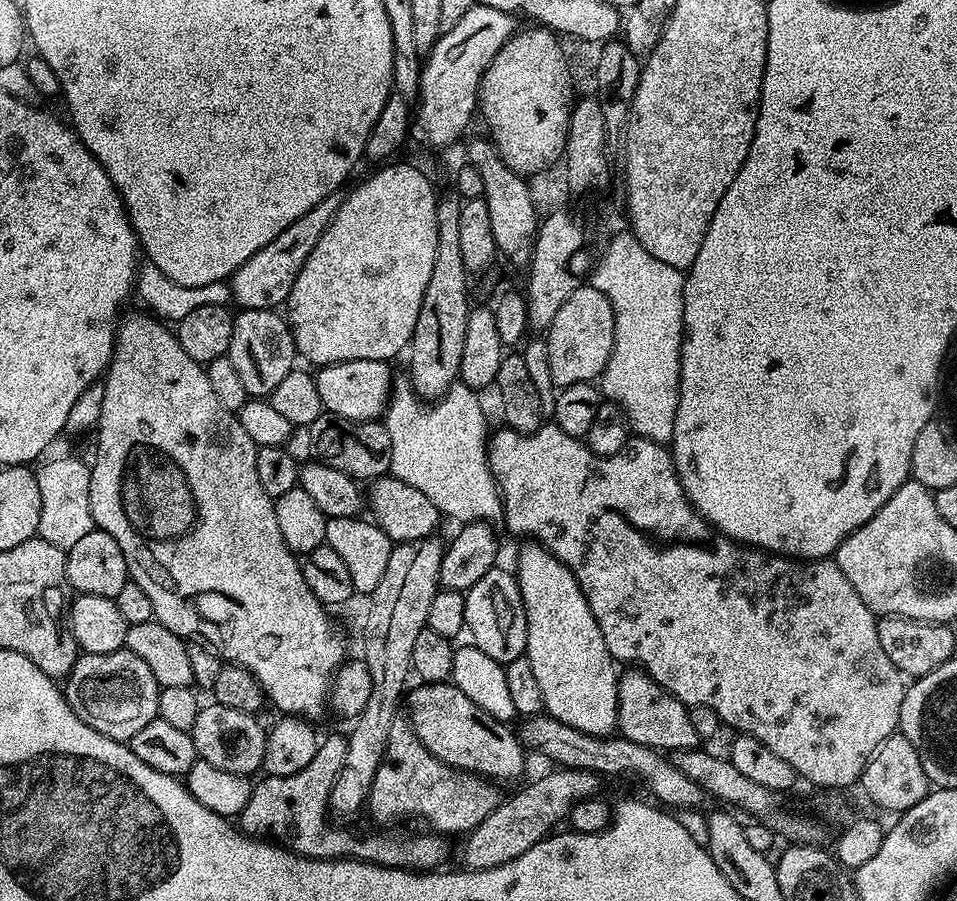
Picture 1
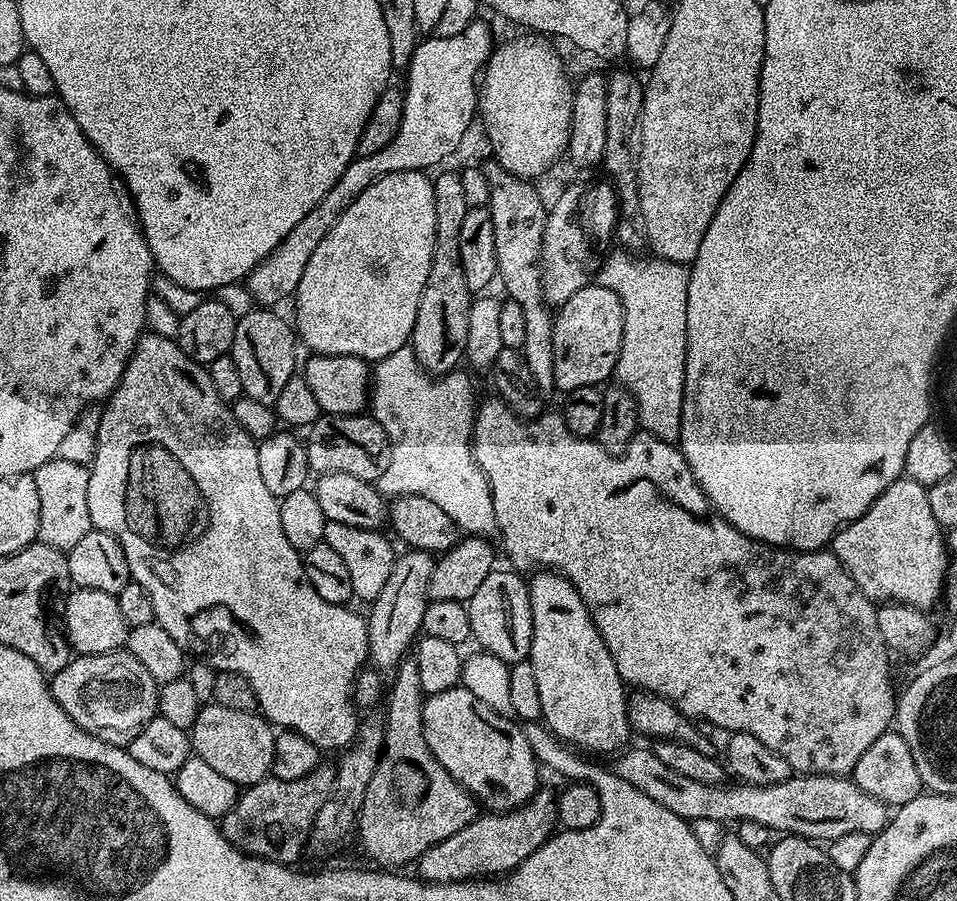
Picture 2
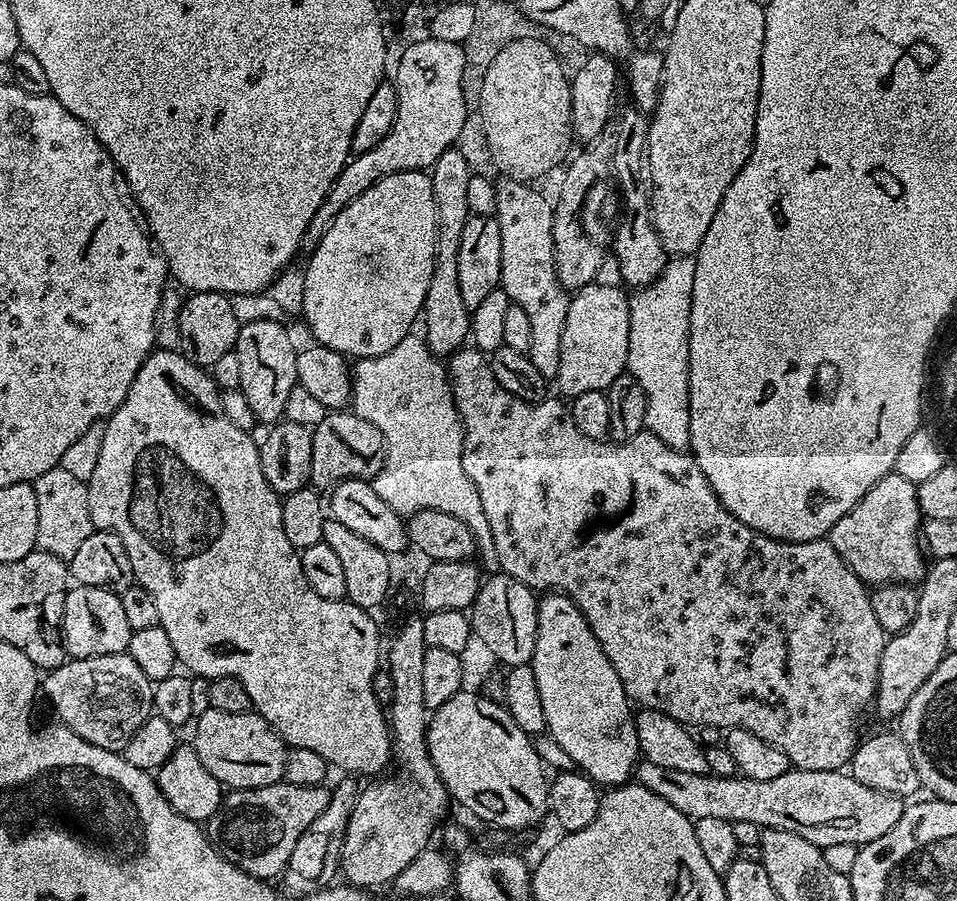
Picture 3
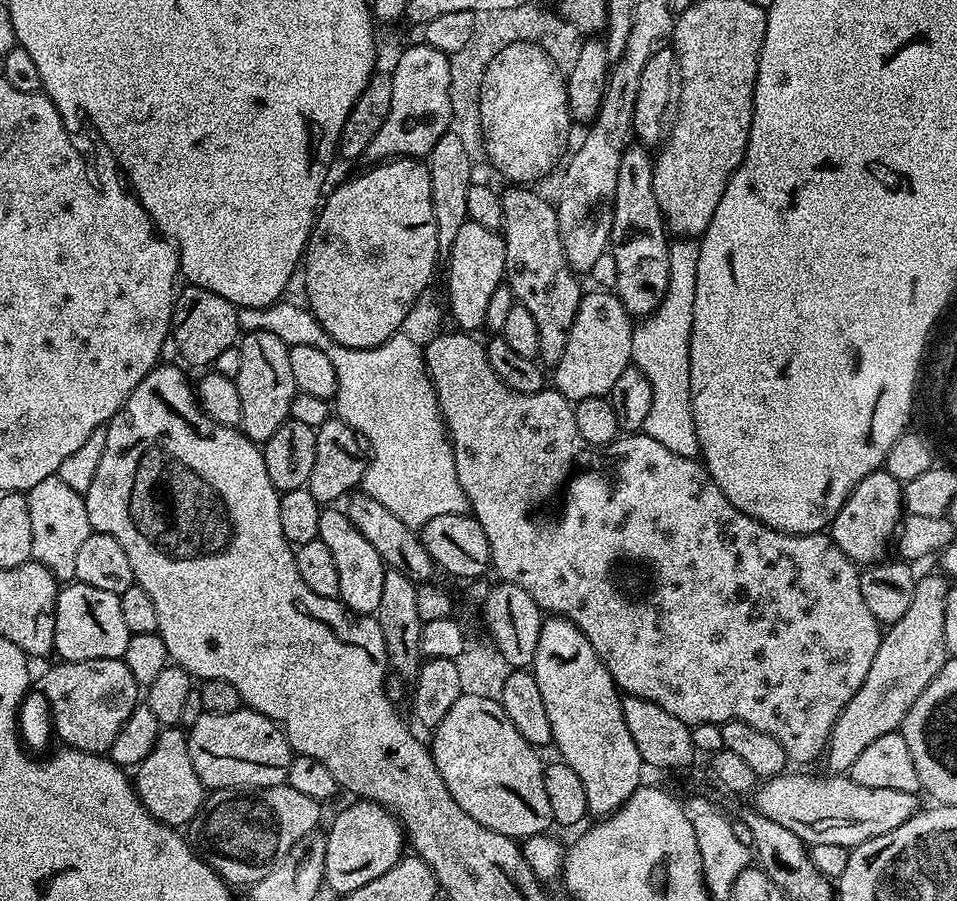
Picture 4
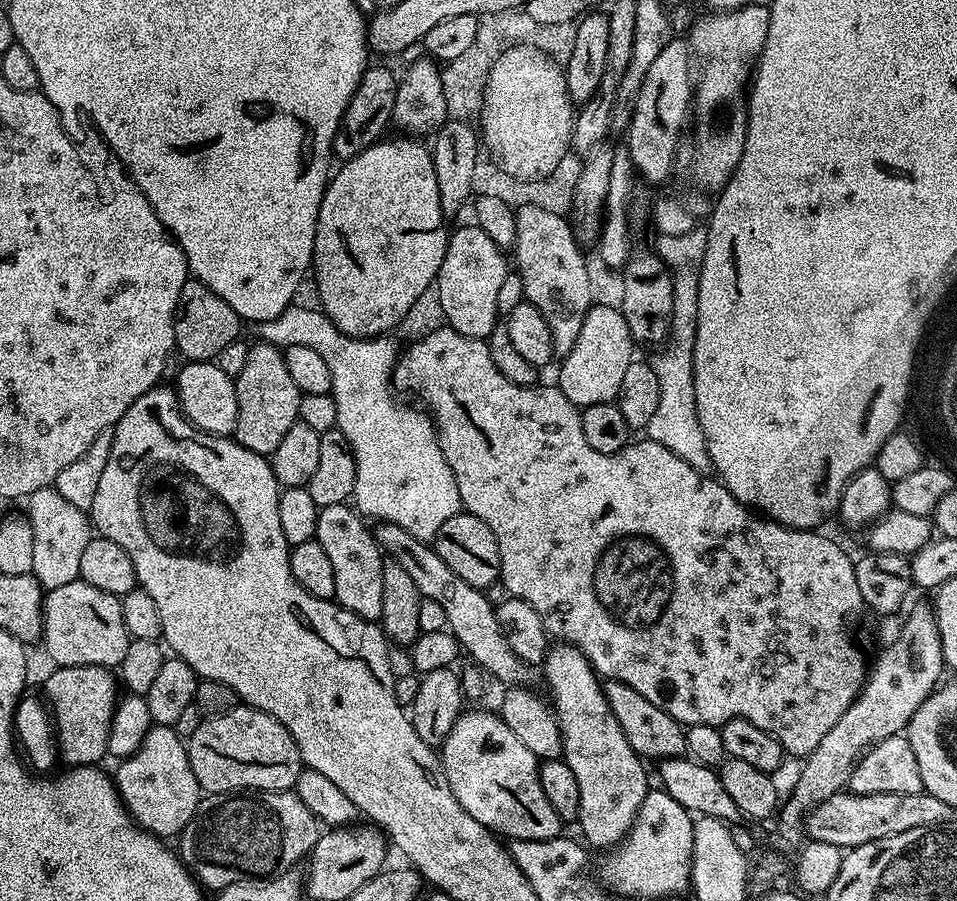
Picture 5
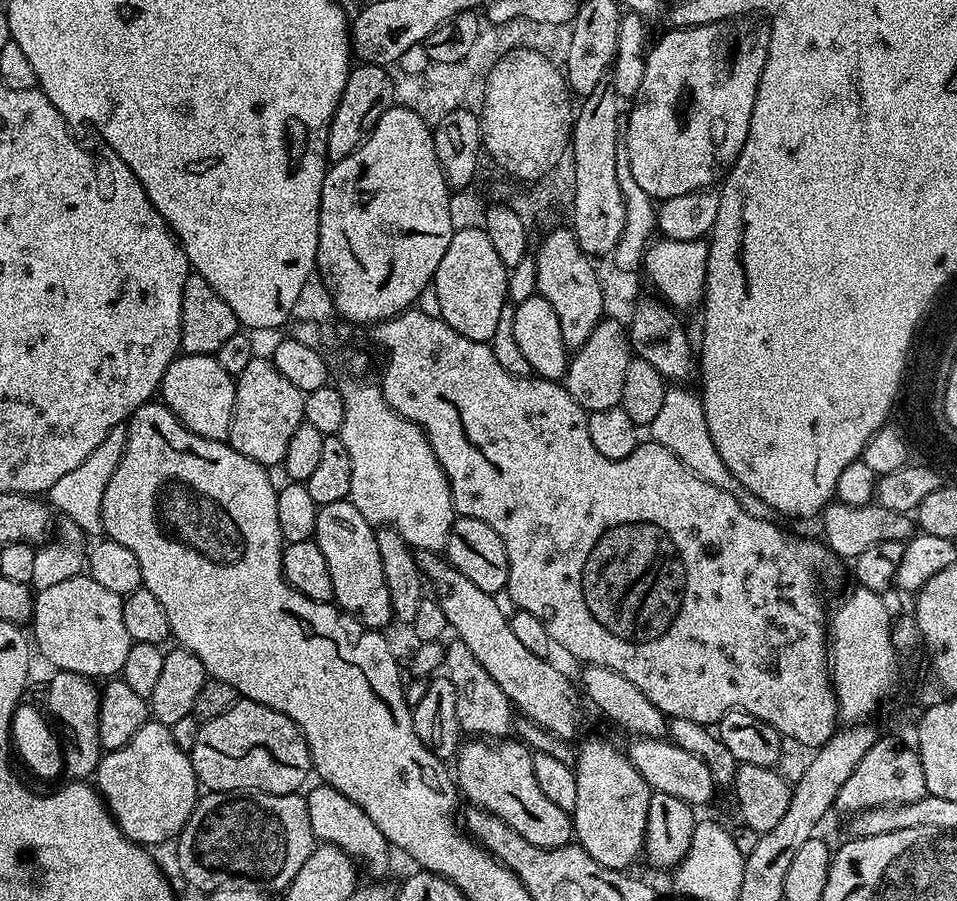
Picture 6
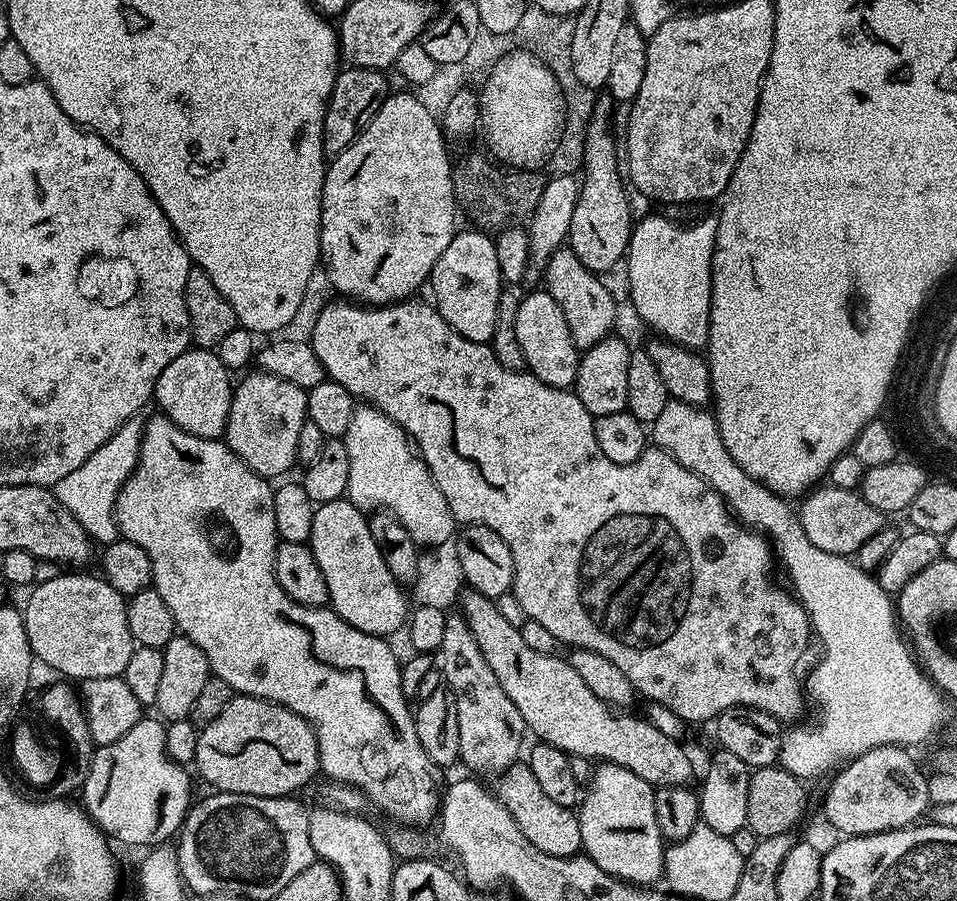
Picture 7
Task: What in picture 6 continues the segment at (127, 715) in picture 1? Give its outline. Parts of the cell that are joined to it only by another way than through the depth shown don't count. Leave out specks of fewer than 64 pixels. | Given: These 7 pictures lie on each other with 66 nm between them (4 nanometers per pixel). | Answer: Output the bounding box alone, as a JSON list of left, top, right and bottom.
[47,670,102,782]

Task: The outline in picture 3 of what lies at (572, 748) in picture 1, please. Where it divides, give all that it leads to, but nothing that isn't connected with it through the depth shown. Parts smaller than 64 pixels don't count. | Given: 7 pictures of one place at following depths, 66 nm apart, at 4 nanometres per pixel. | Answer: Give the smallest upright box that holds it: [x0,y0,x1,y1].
[634,759,906,849]

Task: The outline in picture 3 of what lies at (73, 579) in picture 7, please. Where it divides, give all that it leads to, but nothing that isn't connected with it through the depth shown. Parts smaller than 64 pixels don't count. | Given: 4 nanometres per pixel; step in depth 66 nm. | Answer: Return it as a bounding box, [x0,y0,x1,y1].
[58,584,133,660]

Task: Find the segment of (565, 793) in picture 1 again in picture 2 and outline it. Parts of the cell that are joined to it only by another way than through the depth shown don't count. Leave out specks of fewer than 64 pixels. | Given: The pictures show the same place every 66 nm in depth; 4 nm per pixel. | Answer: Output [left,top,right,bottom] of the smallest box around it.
[415,790,557,884]

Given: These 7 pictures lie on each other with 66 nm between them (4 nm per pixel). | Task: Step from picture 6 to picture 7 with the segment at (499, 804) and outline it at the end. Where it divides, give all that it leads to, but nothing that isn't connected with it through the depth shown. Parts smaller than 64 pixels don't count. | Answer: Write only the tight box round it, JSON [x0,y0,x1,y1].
[502,766,582,858]

